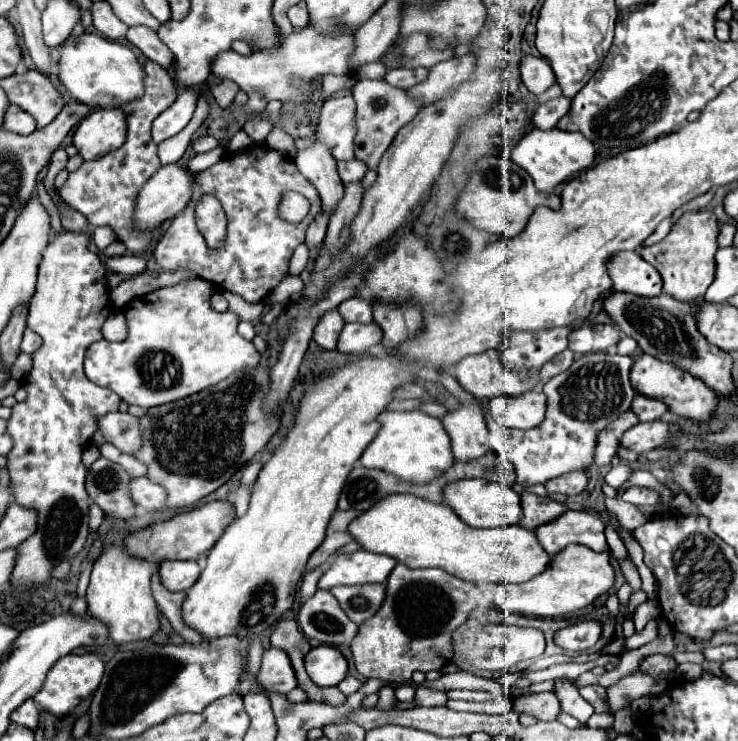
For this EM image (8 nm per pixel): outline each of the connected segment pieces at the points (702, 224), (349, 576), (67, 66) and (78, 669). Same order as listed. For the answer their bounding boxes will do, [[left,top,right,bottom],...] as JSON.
[[639,210,719,302],[317,550,395,590],[57,34,145,108],[33,654,105,718]]

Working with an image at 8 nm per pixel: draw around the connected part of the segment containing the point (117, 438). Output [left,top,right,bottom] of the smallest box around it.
[99,412,143,454]

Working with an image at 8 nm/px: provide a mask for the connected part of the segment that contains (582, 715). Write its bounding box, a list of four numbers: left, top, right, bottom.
[555,678,593,722]

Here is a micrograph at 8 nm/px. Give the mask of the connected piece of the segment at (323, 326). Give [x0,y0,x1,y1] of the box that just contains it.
[313,310,345,350]

